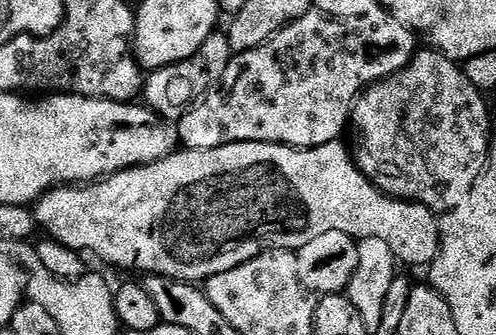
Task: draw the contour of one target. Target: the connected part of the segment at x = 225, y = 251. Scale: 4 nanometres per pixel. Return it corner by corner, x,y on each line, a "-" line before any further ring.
238,142
237,144
223,144
210,150
173,151
171,156
159,160
153,164
140,164
137,168
127,168
121,172
115,172
113,176
103,177
95,182
89,182
83,186
61,186
45,196
41,196
34,205
36,222
41,229
44,228
49,237
73,248
75,252
89,254
93,252
101,256
108,264
117,264
120,268
133,268
139,274
155,274
157,276
169,276
175,280
189,282
206,282
211,276
222,274
226,270
234,270
254,258
258,258
263,252
282,252
285,250
299,250
306,246
306,242
314,242
327,232
341,232
355,238
357,241
366,238
382,238
396,255
397,261
404,264
431,265
436,255
440,253
440,220
437,213
430,211
426,206
414,204
407,200
397,200
384,195
380,189
375,188
370,181
360,173
360,167
356,165
353,153
343,148
343,143
323,144
317,148
291,148
288,144
267,144
266,142

